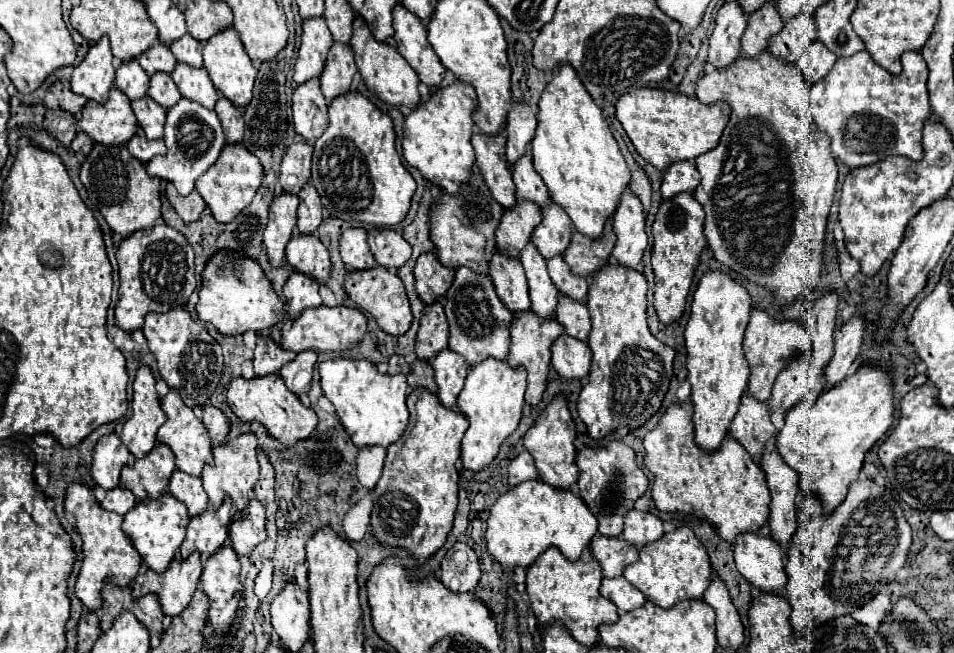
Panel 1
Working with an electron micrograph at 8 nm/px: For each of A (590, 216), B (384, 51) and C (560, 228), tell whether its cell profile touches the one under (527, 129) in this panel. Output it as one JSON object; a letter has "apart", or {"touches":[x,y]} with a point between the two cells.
{"A":{"touches":[534,134]},"B":"apart","C":"apart"}

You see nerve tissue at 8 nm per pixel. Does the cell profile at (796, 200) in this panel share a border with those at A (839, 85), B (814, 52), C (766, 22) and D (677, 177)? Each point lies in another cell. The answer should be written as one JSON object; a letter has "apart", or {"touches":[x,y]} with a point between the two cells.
{"A":{"touches":[827,136]},"B":{"touches":[801,75]},"C":{"touches":[756,56]},"D":{"touches":[699,174]}}

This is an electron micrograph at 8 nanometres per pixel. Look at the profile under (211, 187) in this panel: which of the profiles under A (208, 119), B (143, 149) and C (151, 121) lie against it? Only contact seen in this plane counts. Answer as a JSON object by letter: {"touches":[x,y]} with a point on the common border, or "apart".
{"A":{"touches":[210,166]},"B":"apart","C":"apart"}

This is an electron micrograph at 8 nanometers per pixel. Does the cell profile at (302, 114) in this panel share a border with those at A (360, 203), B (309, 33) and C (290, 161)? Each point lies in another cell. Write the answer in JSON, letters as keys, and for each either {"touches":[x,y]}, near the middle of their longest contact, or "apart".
{"A":{"touches":[326,126]},"B":{"touches":[307,80]},"C":{"touches":[305,140]}}

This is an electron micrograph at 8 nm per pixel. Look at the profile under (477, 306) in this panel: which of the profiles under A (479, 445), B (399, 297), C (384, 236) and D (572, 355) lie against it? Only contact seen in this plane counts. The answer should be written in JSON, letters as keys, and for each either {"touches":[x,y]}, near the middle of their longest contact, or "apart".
{"A":{"touches":[486,358]},"B":"apart","C":"apart","D":"apart"}

